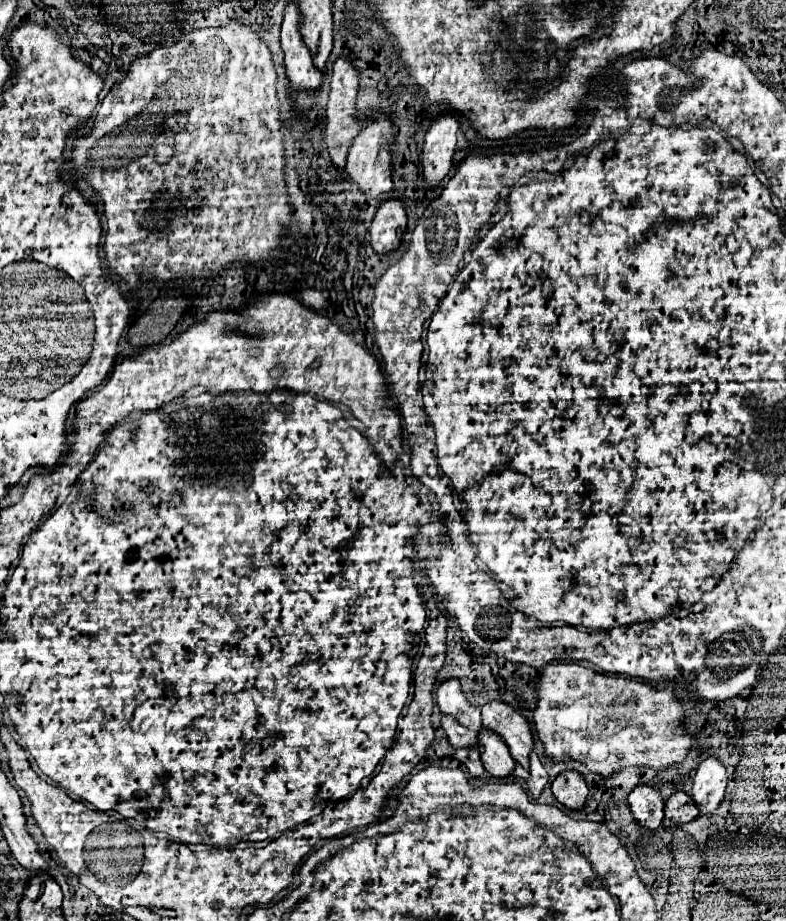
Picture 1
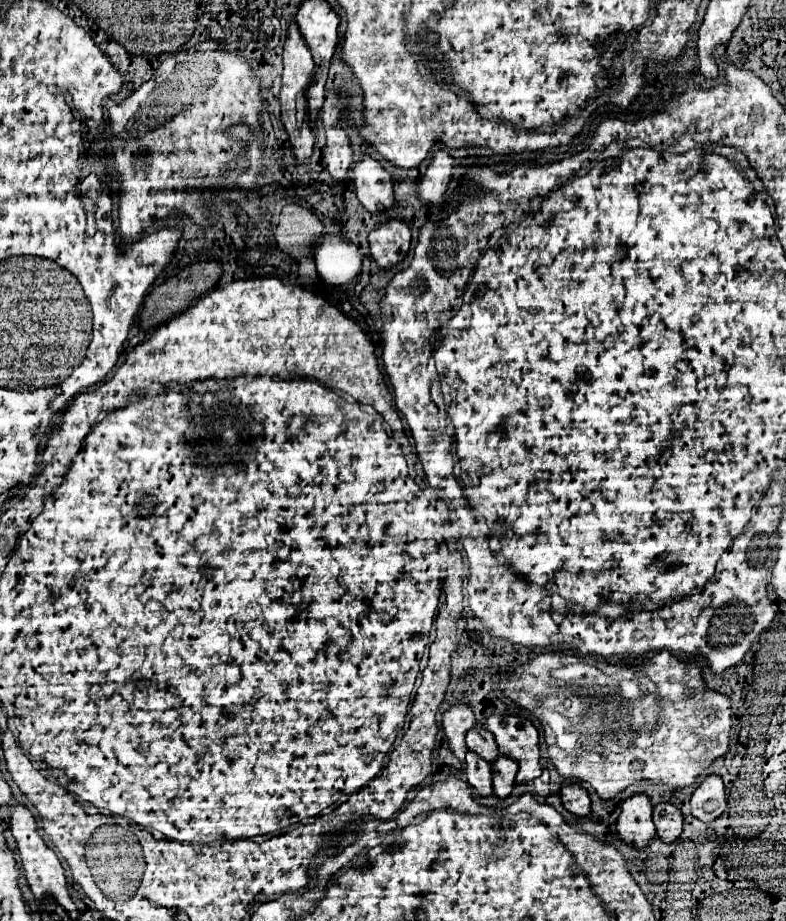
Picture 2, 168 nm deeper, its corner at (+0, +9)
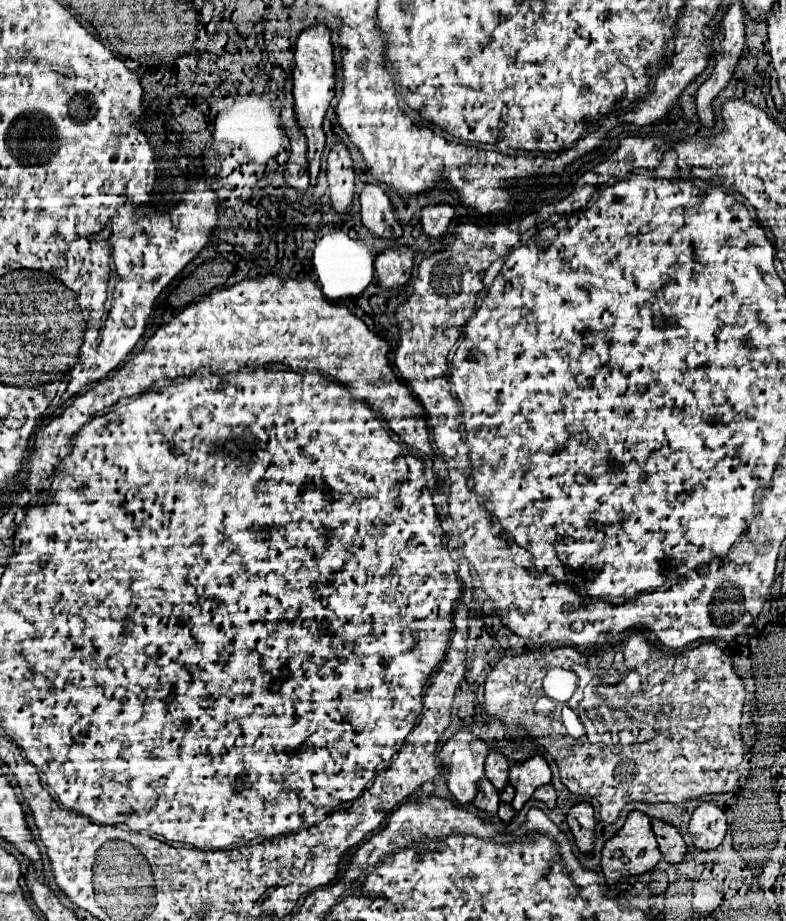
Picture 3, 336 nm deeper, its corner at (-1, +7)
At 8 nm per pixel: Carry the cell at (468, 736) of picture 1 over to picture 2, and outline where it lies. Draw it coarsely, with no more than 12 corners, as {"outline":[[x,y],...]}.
{"outline":[[475,727],[465,735],[467,747],[485,761],[499,753],[493,735]]}

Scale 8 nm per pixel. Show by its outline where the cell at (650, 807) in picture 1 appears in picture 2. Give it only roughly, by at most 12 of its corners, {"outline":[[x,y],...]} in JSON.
{"outline":[[631,795],[615,833],[641,849],[655,835],[653,801]]}

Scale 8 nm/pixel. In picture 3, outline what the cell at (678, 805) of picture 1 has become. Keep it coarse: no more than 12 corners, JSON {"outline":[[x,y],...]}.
{"outline":[[654,819],[662,859],[680,863],[688,845],[674,825]]}

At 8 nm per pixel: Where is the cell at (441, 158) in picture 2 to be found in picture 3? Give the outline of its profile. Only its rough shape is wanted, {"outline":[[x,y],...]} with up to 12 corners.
{"outline":[[452,205],[422,209],[422,229],[428,237],[448,235]]}

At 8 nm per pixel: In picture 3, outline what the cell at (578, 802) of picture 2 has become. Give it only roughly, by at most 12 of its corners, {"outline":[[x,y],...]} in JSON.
{"outline":[[578,803],[568,813],[568,825],[582,853],[594,849],[594,809]]}

